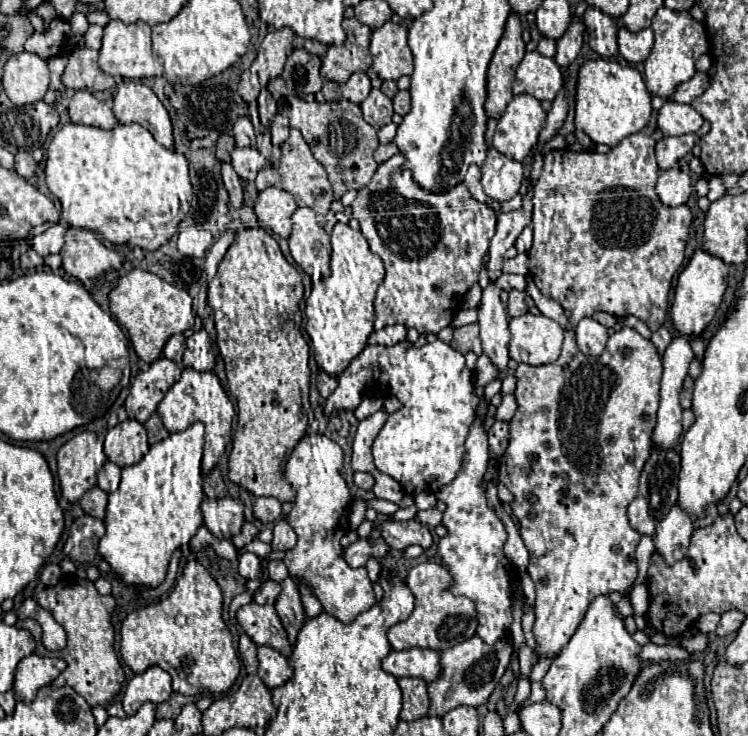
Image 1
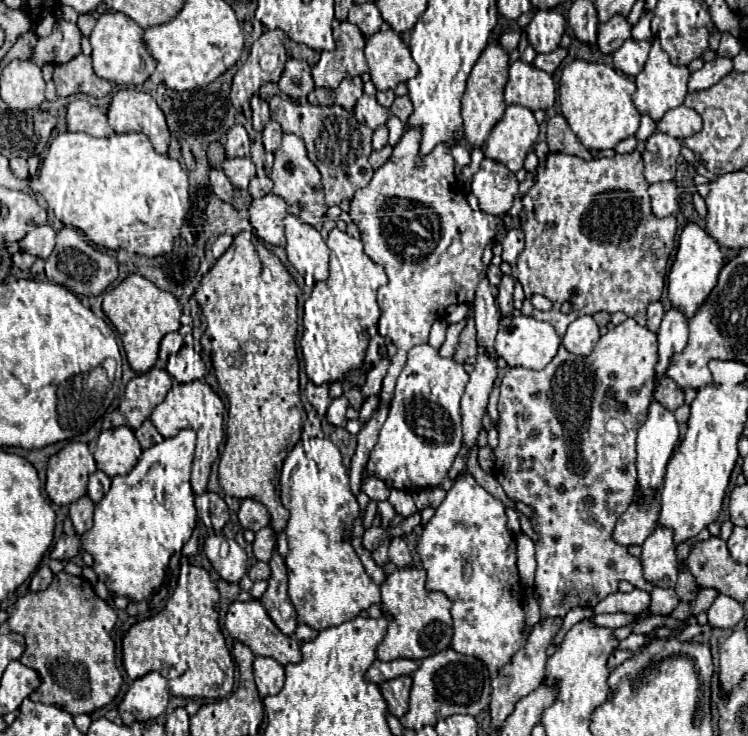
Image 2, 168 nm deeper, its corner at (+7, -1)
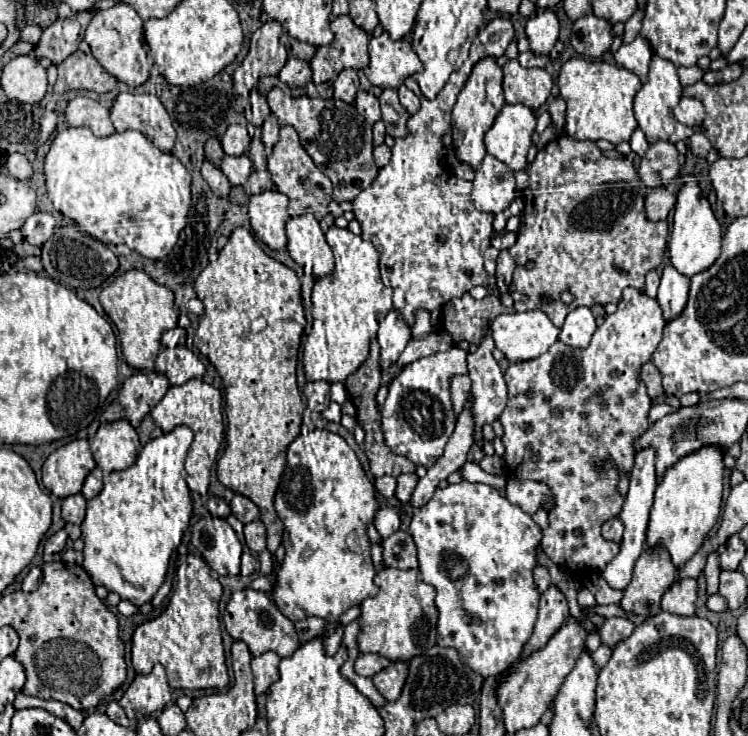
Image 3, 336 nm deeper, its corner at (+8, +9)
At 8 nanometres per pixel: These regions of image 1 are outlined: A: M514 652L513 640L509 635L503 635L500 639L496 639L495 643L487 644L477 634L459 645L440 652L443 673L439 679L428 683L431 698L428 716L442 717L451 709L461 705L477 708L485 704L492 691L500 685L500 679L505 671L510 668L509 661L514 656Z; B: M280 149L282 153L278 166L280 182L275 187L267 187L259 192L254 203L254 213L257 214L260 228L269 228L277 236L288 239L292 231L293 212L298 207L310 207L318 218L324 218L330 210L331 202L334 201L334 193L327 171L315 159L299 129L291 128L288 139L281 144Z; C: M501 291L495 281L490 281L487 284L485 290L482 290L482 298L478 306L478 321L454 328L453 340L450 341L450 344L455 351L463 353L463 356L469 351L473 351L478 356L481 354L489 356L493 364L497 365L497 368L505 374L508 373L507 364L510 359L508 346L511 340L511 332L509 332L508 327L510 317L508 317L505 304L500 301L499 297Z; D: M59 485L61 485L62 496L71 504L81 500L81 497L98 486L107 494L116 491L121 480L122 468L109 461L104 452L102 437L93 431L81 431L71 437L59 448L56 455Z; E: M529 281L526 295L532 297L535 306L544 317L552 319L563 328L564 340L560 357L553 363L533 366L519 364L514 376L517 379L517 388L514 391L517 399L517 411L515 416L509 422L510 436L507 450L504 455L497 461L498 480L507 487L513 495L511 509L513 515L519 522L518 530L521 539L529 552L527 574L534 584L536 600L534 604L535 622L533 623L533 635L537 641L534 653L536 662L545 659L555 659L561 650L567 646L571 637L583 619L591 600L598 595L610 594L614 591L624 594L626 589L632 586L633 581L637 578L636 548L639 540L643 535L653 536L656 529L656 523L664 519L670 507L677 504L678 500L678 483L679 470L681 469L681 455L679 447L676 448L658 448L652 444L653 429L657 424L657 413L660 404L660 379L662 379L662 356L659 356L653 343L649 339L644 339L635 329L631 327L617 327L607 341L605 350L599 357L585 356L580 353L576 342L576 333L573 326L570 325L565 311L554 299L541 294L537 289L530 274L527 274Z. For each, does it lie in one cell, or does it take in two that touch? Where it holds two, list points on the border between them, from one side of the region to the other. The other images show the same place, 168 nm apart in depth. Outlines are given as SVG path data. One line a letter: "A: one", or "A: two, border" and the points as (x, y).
A: one
B: two, border (277, 187), (286, 190), (294, 198), (294, 202), (298, 206)
C: two, border (477, 322), (481, 348), (484, 353)
D: two, border (108, 460), (96, 472), (98, 485)
E: two, border (652, 445), (639, 473), (637, 493), (627, 508), (628, 522), (641, 536)

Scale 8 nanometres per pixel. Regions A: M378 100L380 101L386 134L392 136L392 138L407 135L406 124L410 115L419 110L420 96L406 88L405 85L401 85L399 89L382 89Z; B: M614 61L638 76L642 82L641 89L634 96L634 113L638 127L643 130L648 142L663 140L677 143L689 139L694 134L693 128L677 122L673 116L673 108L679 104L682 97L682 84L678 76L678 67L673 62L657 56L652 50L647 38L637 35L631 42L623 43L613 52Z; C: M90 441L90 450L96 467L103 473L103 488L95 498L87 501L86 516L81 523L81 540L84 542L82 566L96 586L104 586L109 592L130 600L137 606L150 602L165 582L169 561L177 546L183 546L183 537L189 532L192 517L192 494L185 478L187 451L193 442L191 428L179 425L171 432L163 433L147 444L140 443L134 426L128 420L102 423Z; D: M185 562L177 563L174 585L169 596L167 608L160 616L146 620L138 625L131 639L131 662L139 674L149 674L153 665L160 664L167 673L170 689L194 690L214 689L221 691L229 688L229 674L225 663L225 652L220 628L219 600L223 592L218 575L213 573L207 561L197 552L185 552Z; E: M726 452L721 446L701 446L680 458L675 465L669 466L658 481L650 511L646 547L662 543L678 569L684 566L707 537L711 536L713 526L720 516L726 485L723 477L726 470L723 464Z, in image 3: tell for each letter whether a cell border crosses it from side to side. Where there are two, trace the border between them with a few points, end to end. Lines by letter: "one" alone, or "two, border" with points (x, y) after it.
A: two, border (397, 89), (398, 102), (410, 114)
B: two, border (653, 52), (647, 67), (647, 78), (643, 83)
C: two, border (142, 445), (132, 464), (124, 469), (111, 471), (103, 476)
D: one
E: one

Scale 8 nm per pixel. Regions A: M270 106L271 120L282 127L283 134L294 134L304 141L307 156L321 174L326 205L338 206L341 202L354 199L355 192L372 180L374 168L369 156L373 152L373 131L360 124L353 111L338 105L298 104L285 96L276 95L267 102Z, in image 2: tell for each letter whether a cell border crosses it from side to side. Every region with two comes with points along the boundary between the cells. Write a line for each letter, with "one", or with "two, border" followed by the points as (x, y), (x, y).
A: one

